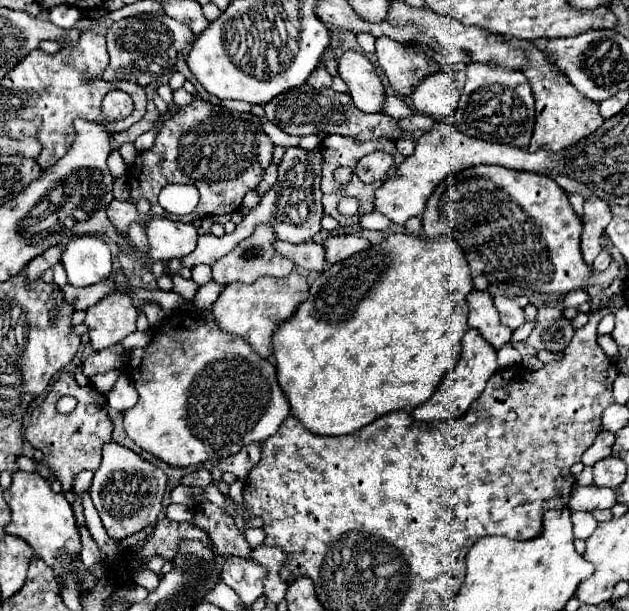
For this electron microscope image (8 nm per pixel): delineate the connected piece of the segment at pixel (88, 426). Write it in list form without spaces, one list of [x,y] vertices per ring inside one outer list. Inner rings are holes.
[[[61,374],[61,378],[51,386],[47,398],[31,414],[29,426],[25,430],[25,438],[33,448],[43,450],[43,462],[47,462],[55,470],[55,476],[61,480],[65,492],[73,490],[73,480],[81,470],[97,470],[97,466],[87,468],[89,454],[97,458],[101,454],[103,444],[111,440],[113,424],[101,402],[105,402],[105,396],[99,394],[95,386],[91,384],[79,386],[71,374]],[[61,396],[75,396],[79,400],[77,408],[71,414],[59,414],[55,408],[45,408],[45,402],[57,402]]]

